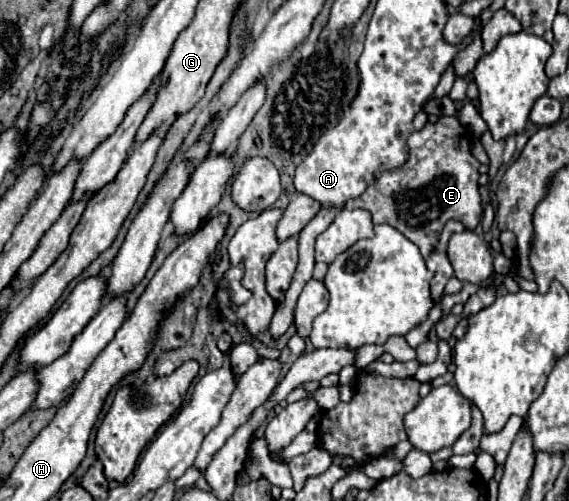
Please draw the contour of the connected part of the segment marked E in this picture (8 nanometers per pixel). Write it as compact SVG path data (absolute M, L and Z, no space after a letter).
M439 117L437 123L427 123L421 131L411 133L407 145L411 153L407 163L395 171L381 173L375 185L345 207L371 211L375 225L387 223L399 229L427 259L449 219L461 221L467 229L475 229L479 225L483 213L477 183L481 163L471 153L471 133L457 117Z

